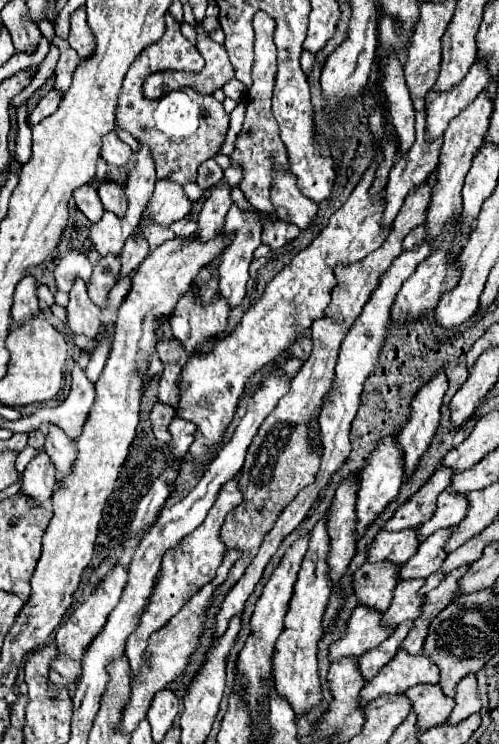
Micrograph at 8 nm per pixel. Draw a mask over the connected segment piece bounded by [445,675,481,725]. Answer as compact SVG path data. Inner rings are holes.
M467 675L457 683L457 693L455 693L455 707L449 715L449 719L445 721L447 725L455 725L457 721L467 719L473 713L479 713L481 709L481 701L477 697L477 683L475 683L475 675Z

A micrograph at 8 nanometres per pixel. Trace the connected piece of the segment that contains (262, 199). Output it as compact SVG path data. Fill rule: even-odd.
M259 11L253 19L255 27L255 47L253 47L253 87L247 91L247 107L245 107L245 121L243 129L235 139L235 151L229 155L231 157L231 167L239 167L243 171L243 179L239 183L239 189L245 193L247 201L259 209L259 211L275 211L269 199L269 183L271 183L271 169L289 169L287 165L287 151L283 149L283 141L279 137L279 125L271 113L271 91L275 85L275 59L277 59L277 49L273 43L273 31L275 31L275 21Z

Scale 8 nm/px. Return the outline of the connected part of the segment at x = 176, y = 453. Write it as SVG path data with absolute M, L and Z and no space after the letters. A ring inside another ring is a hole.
M175 417L169 425L169 433L171 433L171 443L169 443L171 457L173 457L173 463L179 463L185 457L189 445L193 443L195 425L191 421Z

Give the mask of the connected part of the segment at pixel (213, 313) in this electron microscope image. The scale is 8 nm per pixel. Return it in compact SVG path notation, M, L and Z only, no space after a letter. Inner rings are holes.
M213 265L203 267L203 269L197 273L197 277L193 279L193 285L189 287L189 291L179 297L177 307L175 307L173 315L169 317L169 325L171 325L173 335L175 335L175 337L183 343L183 347L189 349L191 353L195 353L197 347L199 347L201 343L205 343L209 337L215 337L217 333L225 331L227 319L229 319L229 315L231 315L231 305L229 305L229 301L227 301L225 297L221 297L219 293L217 293L209 303L205 303L205 301L199 297L199 287L203 287L207 281L211 281L211 277L213 277Z

